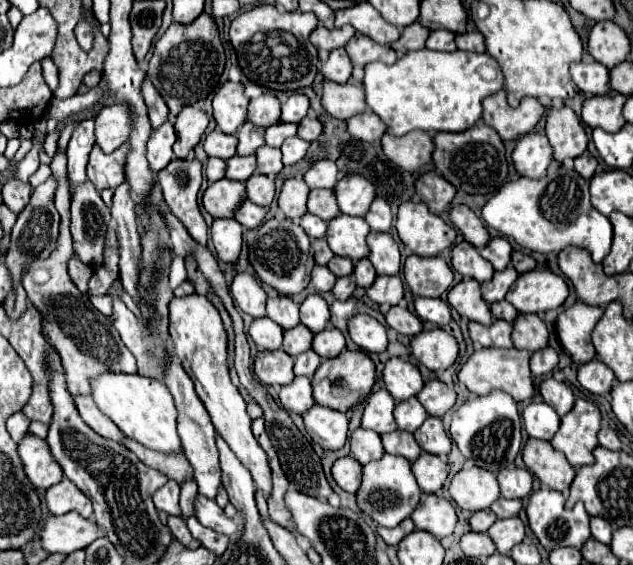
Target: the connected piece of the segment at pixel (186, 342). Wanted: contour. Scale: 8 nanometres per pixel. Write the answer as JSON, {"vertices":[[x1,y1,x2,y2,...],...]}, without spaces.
{"vertices":[[189,295,189,297,175,297,169,303,169,333,173,339,173,353,183,361,185,369,195,379,195,391,203,401,209,417,217,433,227,441,231,451,237,459,249,469,257,489,269,497,271,495,271,467,267,461,265,451,259,447,253,431,251,431,251,417,247,415,245,401,239,389,229,379,227,369,227,333,223,329,221,317,217,309,207,301,203,295]]}

